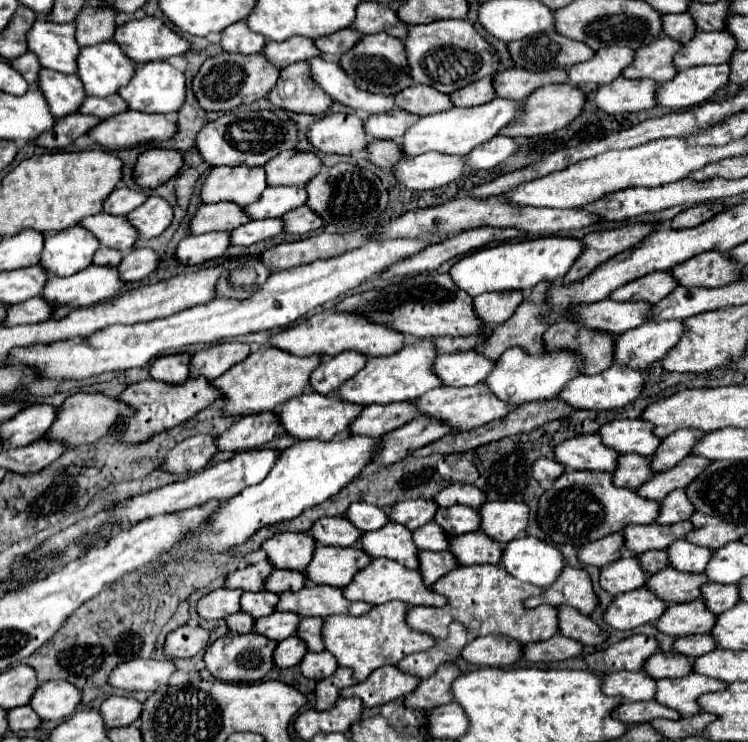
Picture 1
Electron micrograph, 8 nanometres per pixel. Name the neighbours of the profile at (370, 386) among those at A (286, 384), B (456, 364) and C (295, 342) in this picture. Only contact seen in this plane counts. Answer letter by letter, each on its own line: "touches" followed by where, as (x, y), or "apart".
A: apart
B: touches (434, 373)
C: touches (388, 355)

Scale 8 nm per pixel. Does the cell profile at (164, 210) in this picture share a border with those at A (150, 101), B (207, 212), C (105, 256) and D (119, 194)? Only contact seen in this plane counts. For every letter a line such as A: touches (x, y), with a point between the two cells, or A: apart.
A: apart
B: apart
C: apart
D: touches (138, 205)

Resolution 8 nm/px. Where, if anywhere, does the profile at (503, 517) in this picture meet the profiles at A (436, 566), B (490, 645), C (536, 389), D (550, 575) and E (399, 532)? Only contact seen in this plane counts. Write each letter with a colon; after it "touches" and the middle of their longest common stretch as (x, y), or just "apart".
A: apart
B: apart
C: apart
D: touches (515, 538)
E: apart

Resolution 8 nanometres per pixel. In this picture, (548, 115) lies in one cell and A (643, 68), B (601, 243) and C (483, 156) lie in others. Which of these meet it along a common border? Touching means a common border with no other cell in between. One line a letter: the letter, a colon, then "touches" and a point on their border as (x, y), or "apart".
A: apart
B: apart
C: touches (508, 136)

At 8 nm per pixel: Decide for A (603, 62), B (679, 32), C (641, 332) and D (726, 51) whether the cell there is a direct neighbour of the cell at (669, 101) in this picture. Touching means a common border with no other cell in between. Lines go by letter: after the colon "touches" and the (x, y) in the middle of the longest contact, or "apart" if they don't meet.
A: apart
B: apart
C: apart
D: touches (704, 64)

